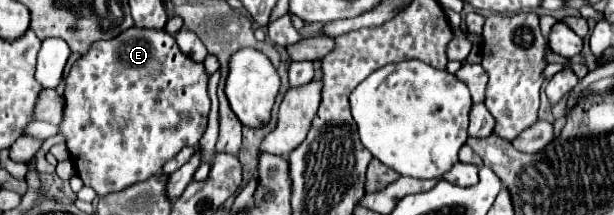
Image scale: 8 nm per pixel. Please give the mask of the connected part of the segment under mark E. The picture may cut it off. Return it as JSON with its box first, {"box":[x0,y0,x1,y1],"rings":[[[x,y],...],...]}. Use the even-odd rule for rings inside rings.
{"box":[59,27,209,197],"rings":[[[129,27],[127,31],[119,33],[113,39],[101,39],[89,45],[89,51],[85,55],[81,55],[75,65],[71,67],[67,79],[65,79],[65,91],[63,91],[63,99],[65,99],[65,109],[63,109],[63,121],[59,125],[59,135],[65,137],[65,145],[67,151],[71,153],[71,159],[75,163],[77,175],[83,179],[85,185],[93,187],[97,191],[99,197],[113,193],[113,191],[121,191],[133,183],[145,181],[151,175],[159,175],[161,167],[173,159],[183,147],[195,147],[199,143],[199,139],[203,137],[205,129],[207,129],[207,115],[209,115],[209,95],[207,95],[207,83],[209,83],[209,75],[205,71],[203,63],[197,63],[191,59],[191,55],[183,53],[177,47],[177,41],[171,33],[167,33],[165,29],[147,29],[147,27]]]}

